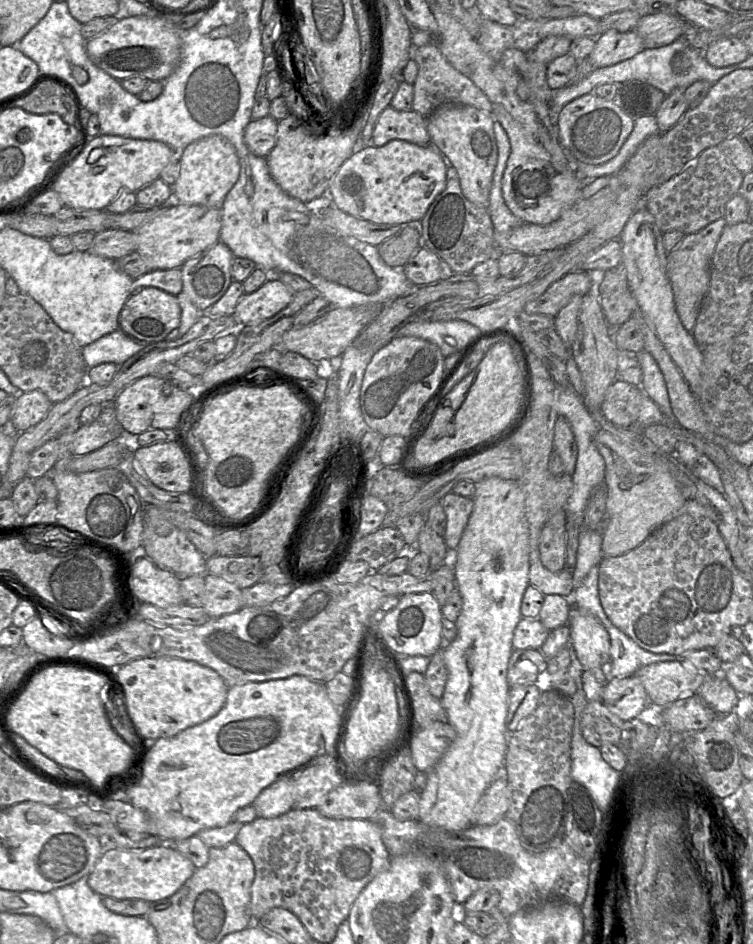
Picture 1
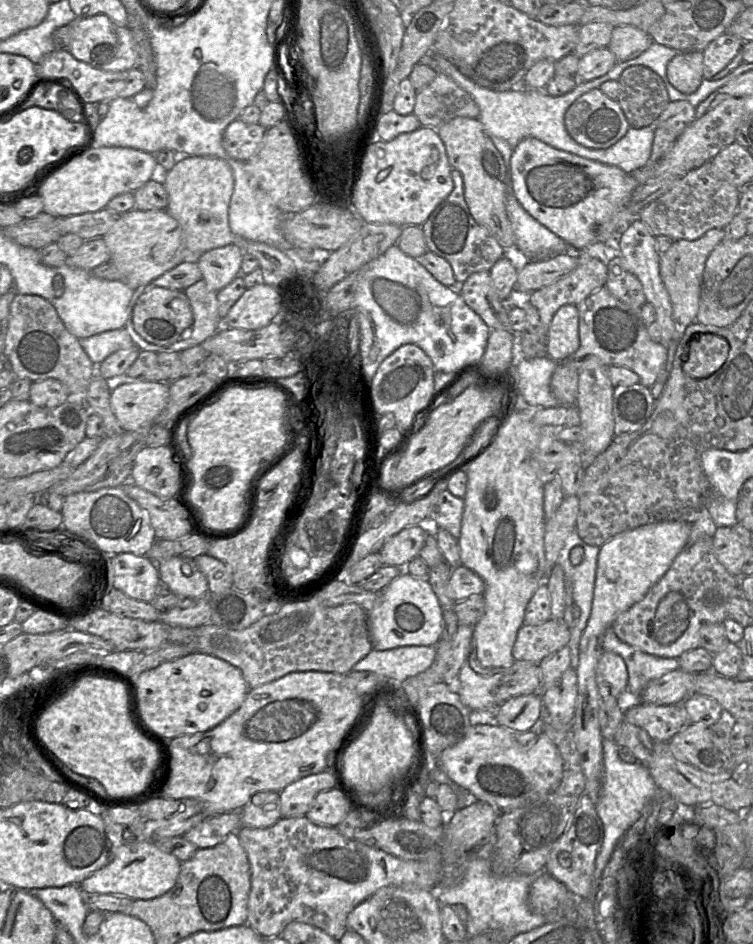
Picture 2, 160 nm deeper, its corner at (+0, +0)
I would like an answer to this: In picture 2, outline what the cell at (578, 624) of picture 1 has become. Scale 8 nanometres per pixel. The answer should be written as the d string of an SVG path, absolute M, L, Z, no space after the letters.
M603 651L597 666L596 682L602 698L619 699L621 694L627 690L627 666L619 654Z

